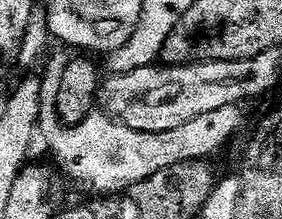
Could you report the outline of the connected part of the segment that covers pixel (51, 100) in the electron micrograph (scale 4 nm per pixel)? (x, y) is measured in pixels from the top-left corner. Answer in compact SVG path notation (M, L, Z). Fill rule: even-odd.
M64 51L52 54L44 73L40 75L37 132L52 151L55 164L62 169L65 166L72 176L81 178L98 190L96 192L99 194L114 195L123 192L136 182L142 182L154 173L180 162L211 158L242 125L242 109L234 105L222 106L211 113L203 114L202 117L191 119L178 129L156 135L132 130L102 111L93 111L80 124L67 126L58 116L56 103L64 71L71 58L71 54Z

